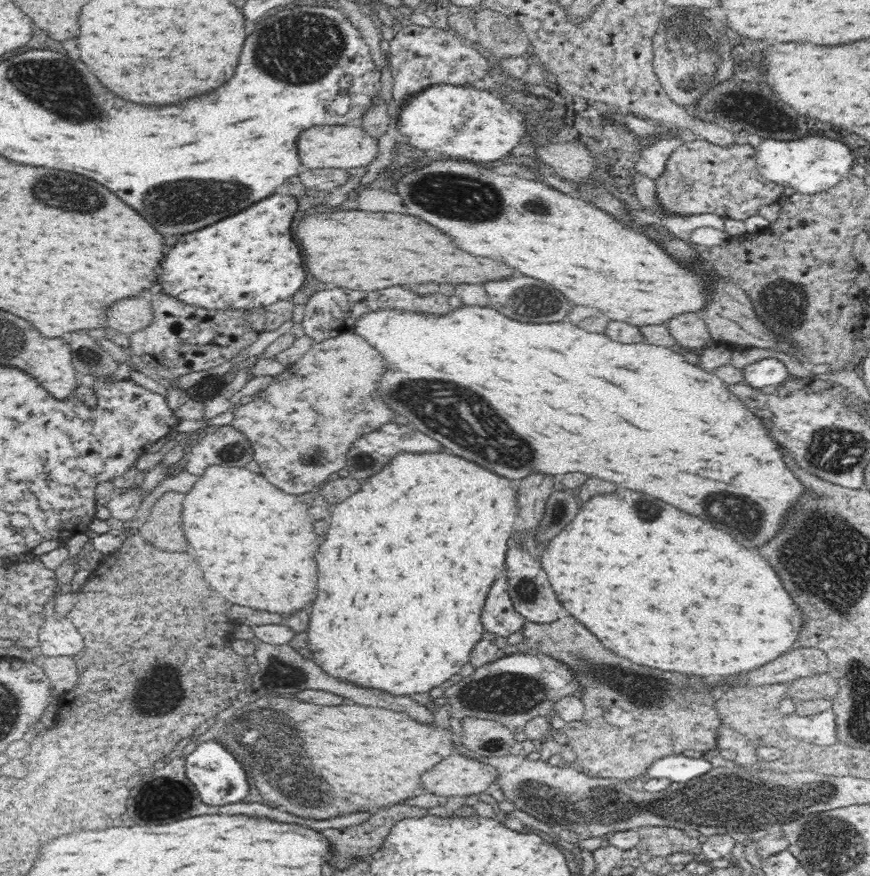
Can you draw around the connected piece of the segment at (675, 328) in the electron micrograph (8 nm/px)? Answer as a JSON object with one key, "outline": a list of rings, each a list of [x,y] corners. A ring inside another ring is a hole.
{"outline":[[[696,312],[674,316],[666,322],[666,326],[677,343],[684,348],[687,347],[690,351],[700,351],[706,344],[711,346],[715,343],[706,322]]]}

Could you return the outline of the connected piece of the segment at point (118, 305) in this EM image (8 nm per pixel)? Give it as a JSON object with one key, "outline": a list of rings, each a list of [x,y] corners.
{"outline":[[[134,296],[114,302],[106,310],[106,318],[109,331],[129,335],[130,332],[138,332],[152,324],[154,312],[150,302],[146,302],[142,296]]]}

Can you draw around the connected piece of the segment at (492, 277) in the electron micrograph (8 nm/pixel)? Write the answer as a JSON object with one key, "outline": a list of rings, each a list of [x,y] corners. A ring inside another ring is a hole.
{"outline":[[[330,212],[294,222],[294,240],[304,252],[308,272],[328,287],[376,291],[410,282],[485,284],[510,279],[514,269],[492,258],[458,250],[448,236],[414,216],[394,212]]]}

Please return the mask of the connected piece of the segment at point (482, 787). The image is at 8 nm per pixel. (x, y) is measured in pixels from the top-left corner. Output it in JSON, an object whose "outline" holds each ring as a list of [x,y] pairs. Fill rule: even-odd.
{"outline":[[[463,755],[448,756],[430,772],[422,774],[422,788],[438,796],[485,795],[486,788],[495,782],[496,768]]]}

